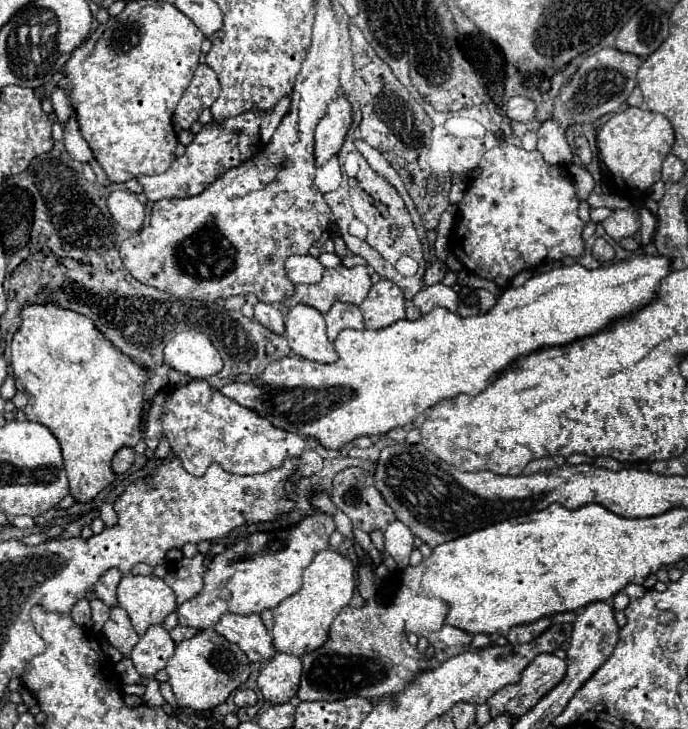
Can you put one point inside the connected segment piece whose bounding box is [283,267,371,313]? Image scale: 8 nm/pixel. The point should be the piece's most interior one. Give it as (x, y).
(340, 284)

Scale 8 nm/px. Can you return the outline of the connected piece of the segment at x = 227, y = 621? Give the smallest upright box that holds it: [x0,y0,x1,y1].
[215,613,273,663]

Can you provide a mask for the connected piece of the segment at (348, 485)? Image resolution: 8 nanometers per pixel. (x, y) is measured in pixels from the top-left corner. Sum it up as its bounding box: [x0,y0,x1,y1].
[331,467,395,533]

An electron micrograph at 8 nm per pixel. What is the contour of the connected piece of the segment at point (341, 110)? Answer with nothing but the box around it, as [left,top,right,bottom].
[315,95,353,165]

